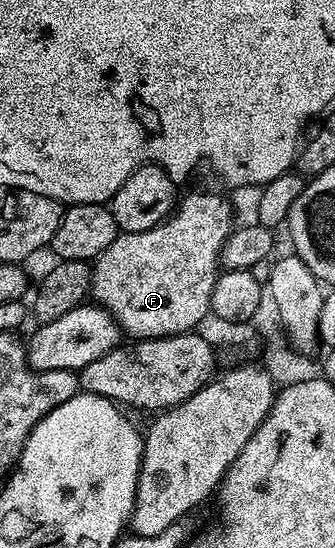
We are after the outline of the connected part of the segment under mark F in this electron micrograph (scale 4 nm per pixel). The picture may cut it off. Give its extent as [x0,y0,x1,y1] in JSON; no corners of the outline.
[90,194,232,340]

